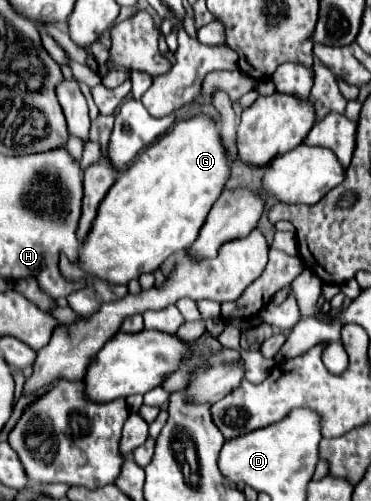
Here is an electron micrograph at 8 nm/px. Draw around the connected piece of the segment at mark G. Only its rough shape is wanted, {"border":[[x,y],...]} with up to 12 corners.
{"border":[[199,114],[119,174],[71,264],[127,284],[197,240],[229,174]]}

